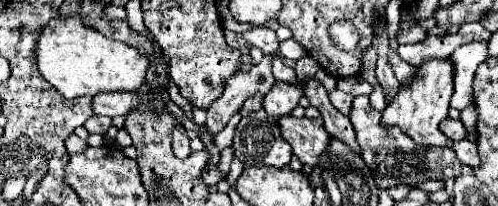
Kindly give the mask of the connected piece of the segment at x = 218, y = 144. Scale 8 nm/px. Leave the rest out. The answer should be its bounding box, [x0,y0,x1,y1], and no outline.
[214,112,241,152]

